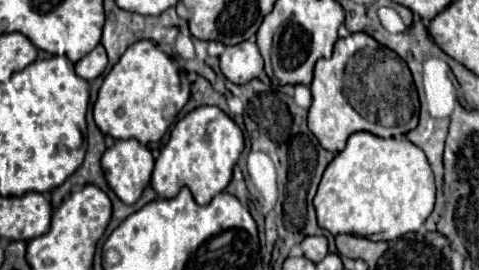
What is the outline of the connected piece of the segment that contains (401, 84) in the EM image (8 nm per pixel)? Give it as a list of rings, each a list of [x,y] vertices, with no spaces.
[[[363,32],[339,38],[333,56],[317,60],[311,92],[309,128],[319,144],[331,152],[341,152],[353,132],[365,130],[383,138],[403,136],[419,120],[417,92],[403,76],[401,58]]]

